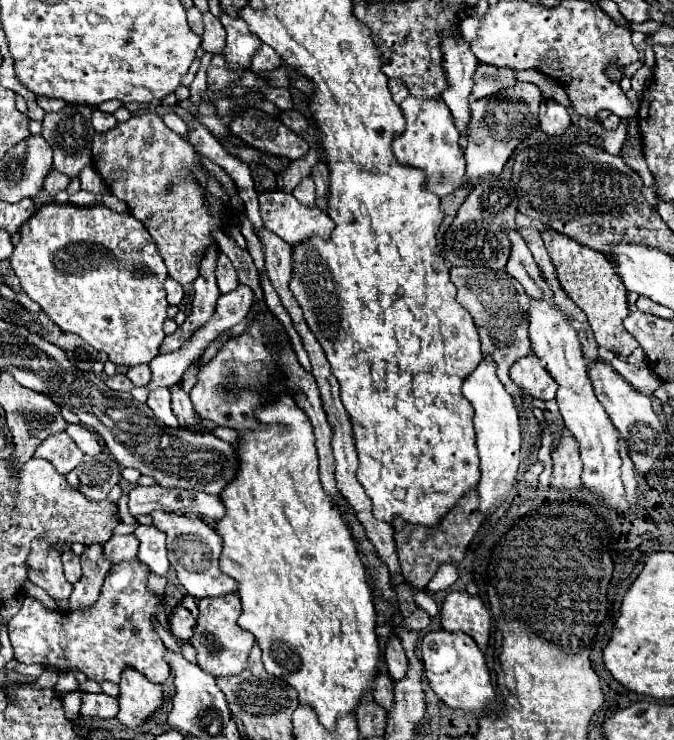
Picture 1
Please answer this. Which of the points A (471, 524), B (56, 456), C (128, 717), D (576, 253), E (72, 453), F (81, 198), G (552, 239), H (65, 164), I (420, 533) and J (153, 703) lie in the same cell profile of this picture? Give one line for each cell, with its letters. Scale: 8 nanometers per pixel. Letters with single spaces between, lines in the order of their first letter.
A I
B E
C J
D G
F
H

